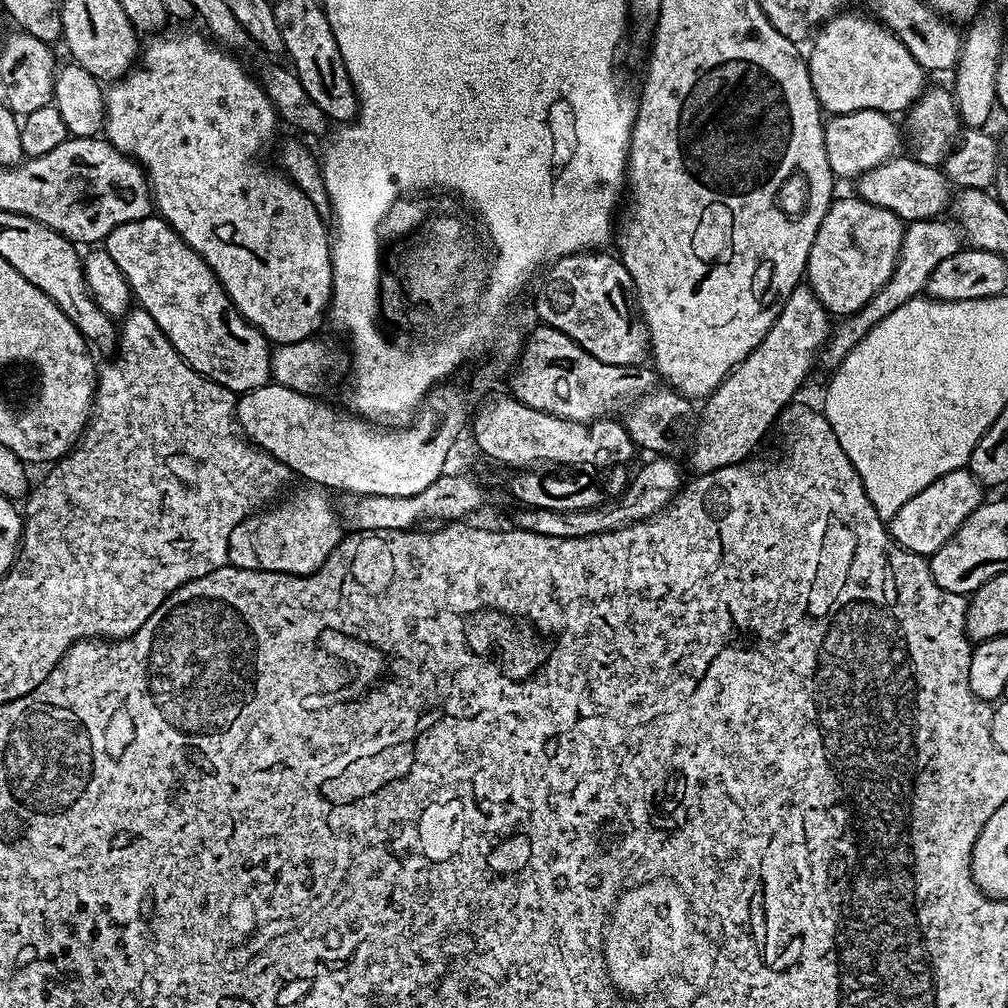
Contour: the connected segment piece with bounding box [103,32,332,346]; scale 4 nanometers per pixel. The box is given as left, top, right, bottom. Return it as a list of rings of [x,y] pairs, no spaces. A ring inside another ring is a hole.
[[[172,32],[169,36],[156,34],[148,45],[143,45],[138,56],[138,63],[132,71],[121,76],[107,89],[104,98],[104,130],[103,135],[120,152],[125,152],[141,165],[148,175],[148,183],[152,190],[155,211],[204,259],[225,288],[234,307],[254,327],[260,331],[273,345],[296,343],[308,337],[315,337],[320,323],[325,323],[326,313],[332,303],[332,245],[330,232],[324,229],[325,217],[318,214],[314,202],[302,194],[295,182],[288,179],[283,171],[275,167],[267,168],[260,164],[260,155],[264,147],[276,136],[278,117],[276,108],[264,92],[264,85],[244,69],[239,55],[233,54],[223,47],[217,46],[207,35],[199,36],[196,32]]]

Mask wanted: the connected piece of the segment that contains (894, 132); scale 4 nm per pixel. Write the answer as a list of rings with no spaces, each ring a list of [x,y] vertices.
[[[858,110],[857,112],[845,112],[843,114],[836,114],[831,117],[832,121],[827,121],[824,124],[824,141],[826,142],[826,158],[830,162],[830,170],[832,171],[833,177],[840,178],[840,176],[845,176],[849,182],[855,181],[862,174],[866,174],[870,170],[874,170],[878,166],[882,166],[886,161],[892,159],[893,156],[897,155],[898,149],[896,148],[900,144],[900,130],[902,134],[902,128],[895,124],[893,117],[886,112],[875,112],[874,110]]]

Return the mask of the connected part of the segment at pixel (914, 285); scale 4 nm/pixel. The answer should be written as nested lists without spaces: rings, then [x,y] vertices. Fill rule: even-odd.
[[[944,219],[914,220],[905,227],[900,258],[896,262],[894,274],[886,282],[886,286],[882,286],[882,290],[878,290],[870,297],[867,304],[857,307],[853,311],[856,312],[853,316],[845,315],[843,317],[845,320],[837,328],[835,325],[822,352],[823,363],[825,360],[829,366],[841,364],[846,358],[846,354],[850,354],[850,350],[854,350],[854,346],[858,346],[858,342],[862,342],[862,338],[873,326],[882,322],[882,318],[886,318],[886,314],[894,314],[894,310],[898,310],[898,306],[917,299],[927,289],[930,274],[934,274],[934,270],[946,258],[950,258],[950,254],[961,251],[962,233],[959,227],[951,219],[948,219],[949,221]]]

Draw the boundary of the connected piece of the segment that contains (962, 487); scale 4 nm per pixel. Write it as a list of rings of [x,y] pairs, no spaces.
[[[967,467],[942,474],[926,490],[918,490],[914,498],[906,502],[894,518],[888,522],[889,532],[896,542],[906,550],[925,558],[931,557],[955,534],[962,522],[980,505],[985,503],[985,485],[977,480]]]

